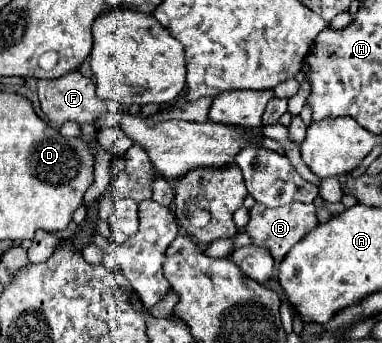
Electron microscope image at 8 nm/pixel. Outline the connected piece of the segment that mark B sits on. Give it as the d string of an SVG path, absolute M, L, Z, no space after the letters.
M256 203L250 209L250 223L246 227L246 233L250 235L254 245L266 247L272 253L274 261L280 263L286 257L286 253L296 243L300 243L316 225L318 225L318 217L316 217L316 207L312 203L292 203L282 207L264 207Z

